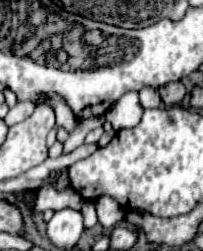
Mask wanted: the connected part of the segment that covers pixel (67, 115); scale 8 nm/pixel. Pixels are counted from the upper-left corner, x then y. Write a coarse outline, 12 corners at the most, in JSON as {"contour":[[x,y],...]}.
{"contour":[[42,96],[42,102],[54,108],[56,124],[68,132],[78,120],[58,96]]}

